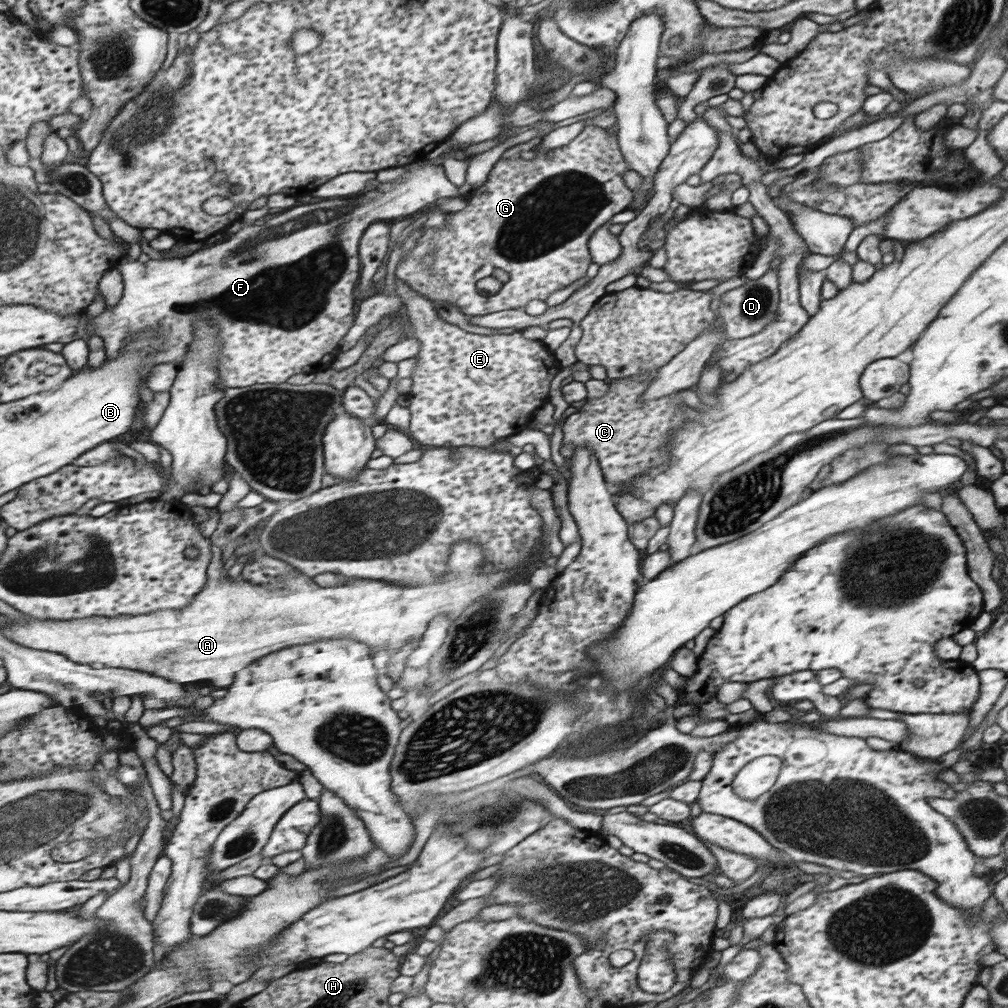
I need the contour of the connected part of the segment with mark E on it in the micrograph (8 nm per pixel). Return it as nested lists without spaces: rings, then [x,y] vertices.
[[[394,278],[394,291],[399,295],[402,313],[413,324],[412,338],[417,338],[419,351],[415,353],[415,367],[411,373],[411,386],[405,395],[409,406],[409,438],[434,447],[492,446],[495,439],[517,434],[527,428],[533,412],[547,398],[547,388],[557,372],[557,360],[541,346],[541,341],[527,340],[520,330],[511,334],[479,335],[466,332],[457,325],[437,317],[433,303],[417,294],[402,280]]]

